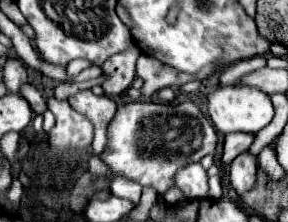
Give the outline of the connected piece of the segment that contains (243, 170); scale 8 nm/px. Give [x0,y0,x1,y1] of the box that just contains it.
[230,151,256,193]

